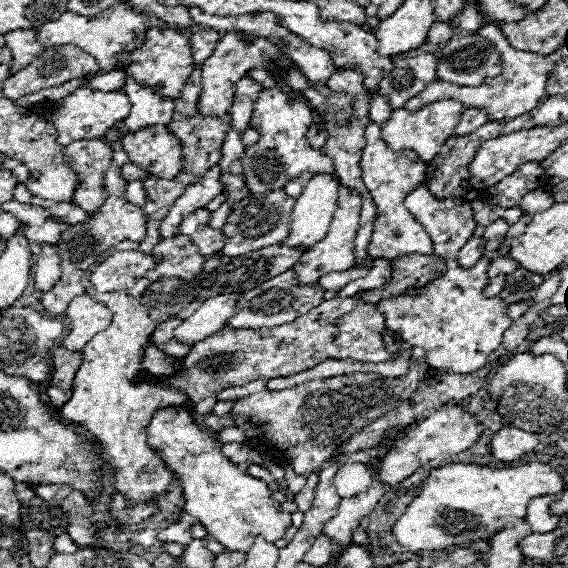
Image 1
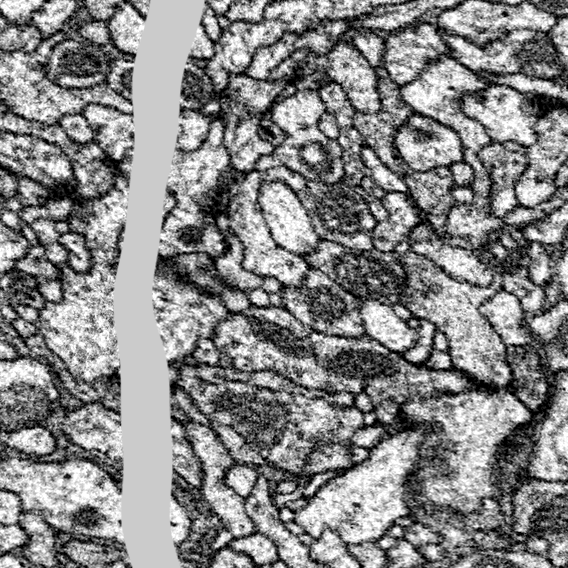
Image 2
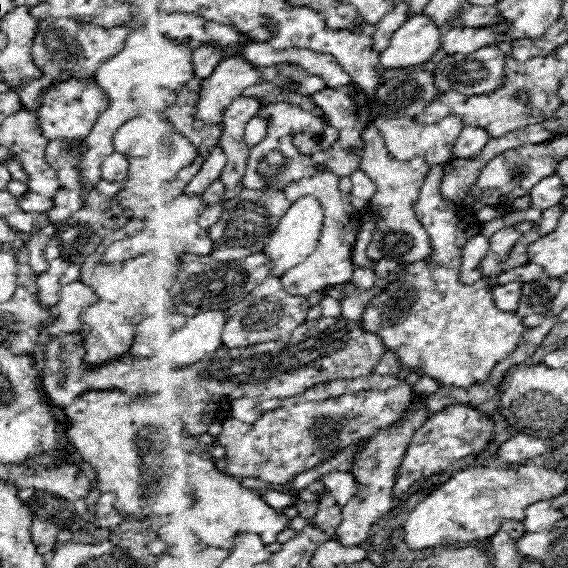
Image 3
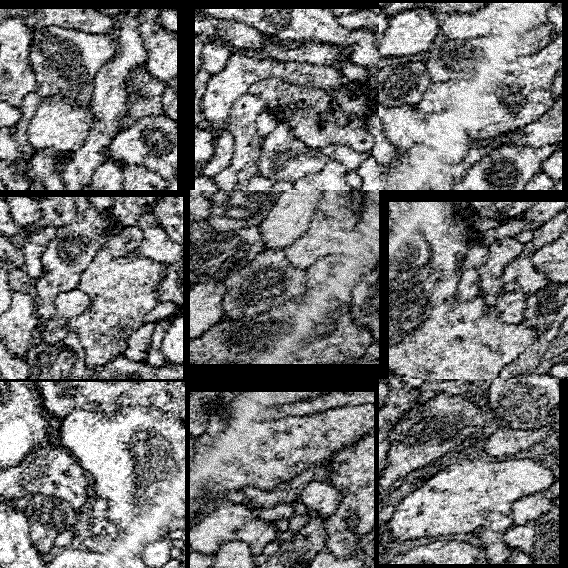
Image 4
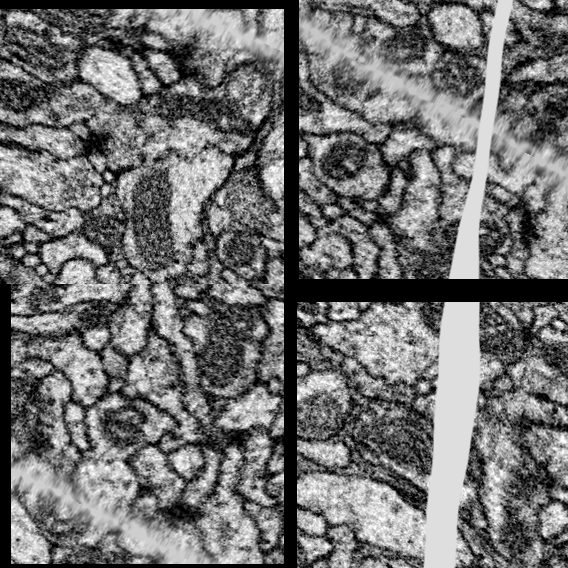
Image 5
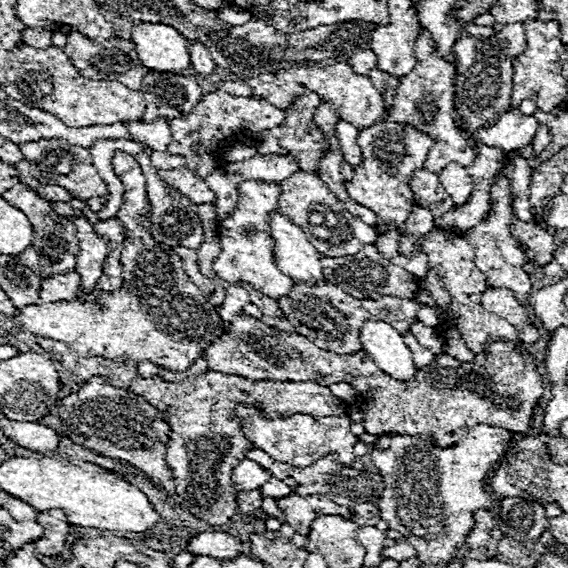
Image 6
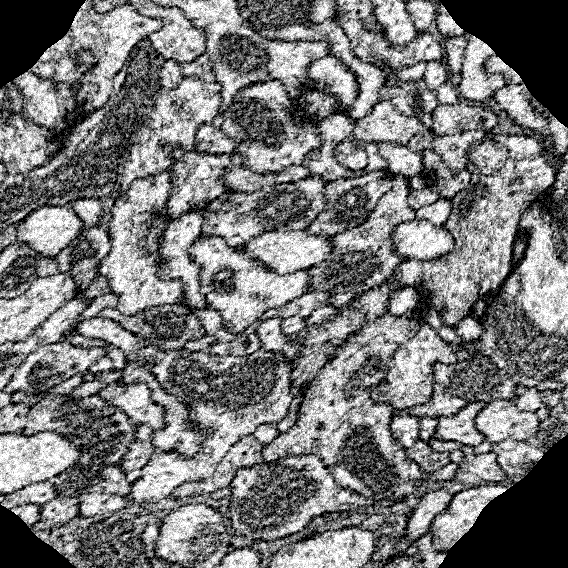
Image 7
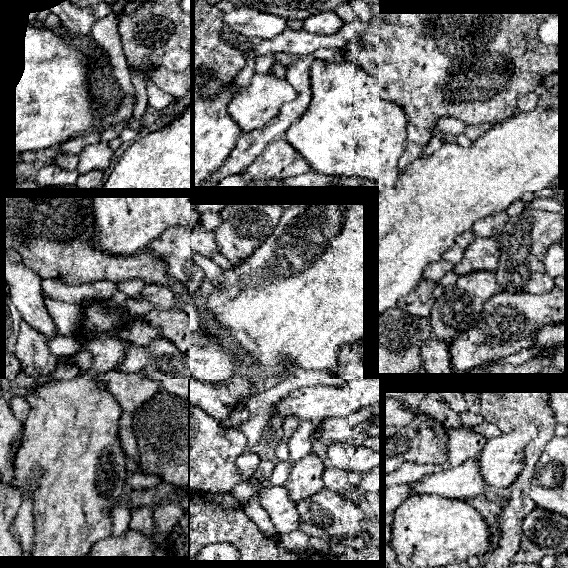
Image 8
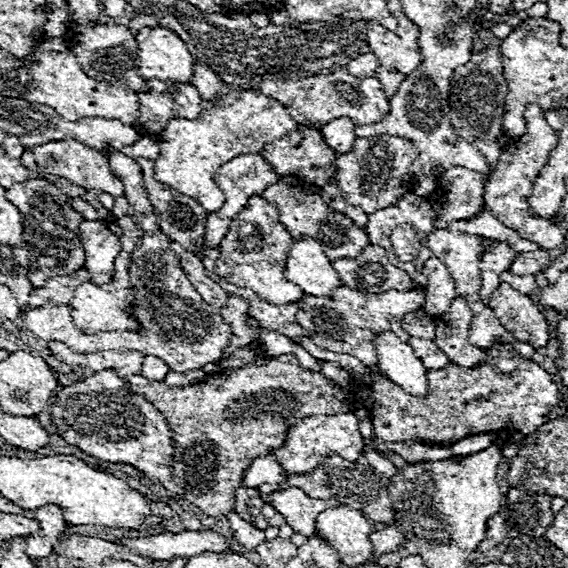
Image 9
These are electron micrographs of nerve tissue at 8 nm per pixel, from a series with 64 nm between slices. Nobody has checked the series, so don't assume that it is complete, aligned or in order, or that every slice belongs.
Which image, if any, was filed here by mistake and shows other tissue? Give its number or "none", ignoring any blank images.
8

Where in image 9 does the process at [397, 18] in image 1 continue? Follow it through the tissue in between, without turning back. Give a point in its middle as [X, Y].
[162, 56]

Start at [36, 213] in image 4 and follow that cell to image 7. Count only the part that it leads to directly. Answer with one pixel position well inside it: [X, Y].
[422, 13]

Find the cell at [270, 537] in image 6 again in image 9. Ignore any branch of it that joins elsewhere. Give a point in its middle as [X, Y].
[277, 554]

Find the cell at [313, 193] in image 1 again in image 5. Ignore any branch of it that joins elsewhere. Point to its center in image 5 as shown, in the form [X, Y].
[21, 537]

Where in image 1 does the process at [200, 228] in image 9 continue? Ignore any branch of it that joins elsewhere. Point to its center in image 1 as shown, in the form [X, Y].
[388, 178]

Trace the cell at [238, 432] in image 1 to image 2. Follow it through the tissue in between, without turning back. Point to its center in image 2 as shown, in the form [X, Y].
[366, 437]

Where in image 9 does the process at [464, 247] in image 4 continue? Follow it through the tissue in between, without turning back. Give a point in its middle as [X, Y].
[175, 324]

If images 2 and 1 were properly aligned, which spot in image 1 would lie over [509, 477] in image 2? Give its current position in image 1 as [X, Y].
[88, 476]

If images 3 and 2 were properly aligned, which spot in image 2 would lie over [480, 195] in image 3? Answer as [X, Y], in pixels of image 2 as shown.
[71, 186]

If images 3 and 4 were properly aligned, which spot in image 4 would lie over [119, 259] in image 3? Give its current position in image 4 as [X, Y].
[118, 268]

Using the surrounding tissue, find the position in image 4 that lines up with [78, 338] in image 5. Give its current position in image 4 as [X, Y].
[231, 62]

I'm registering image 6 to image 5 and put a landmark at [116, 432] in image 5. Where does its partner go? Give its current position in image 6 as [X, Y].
[389, 152]

